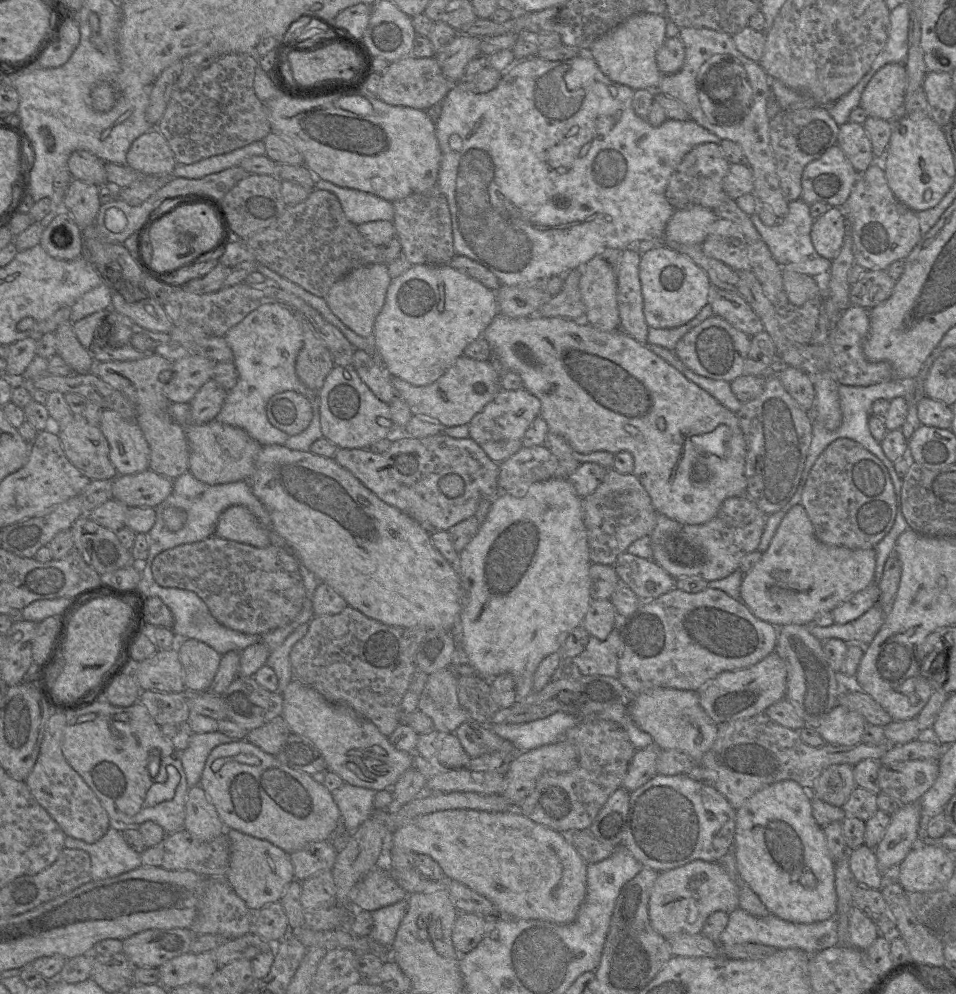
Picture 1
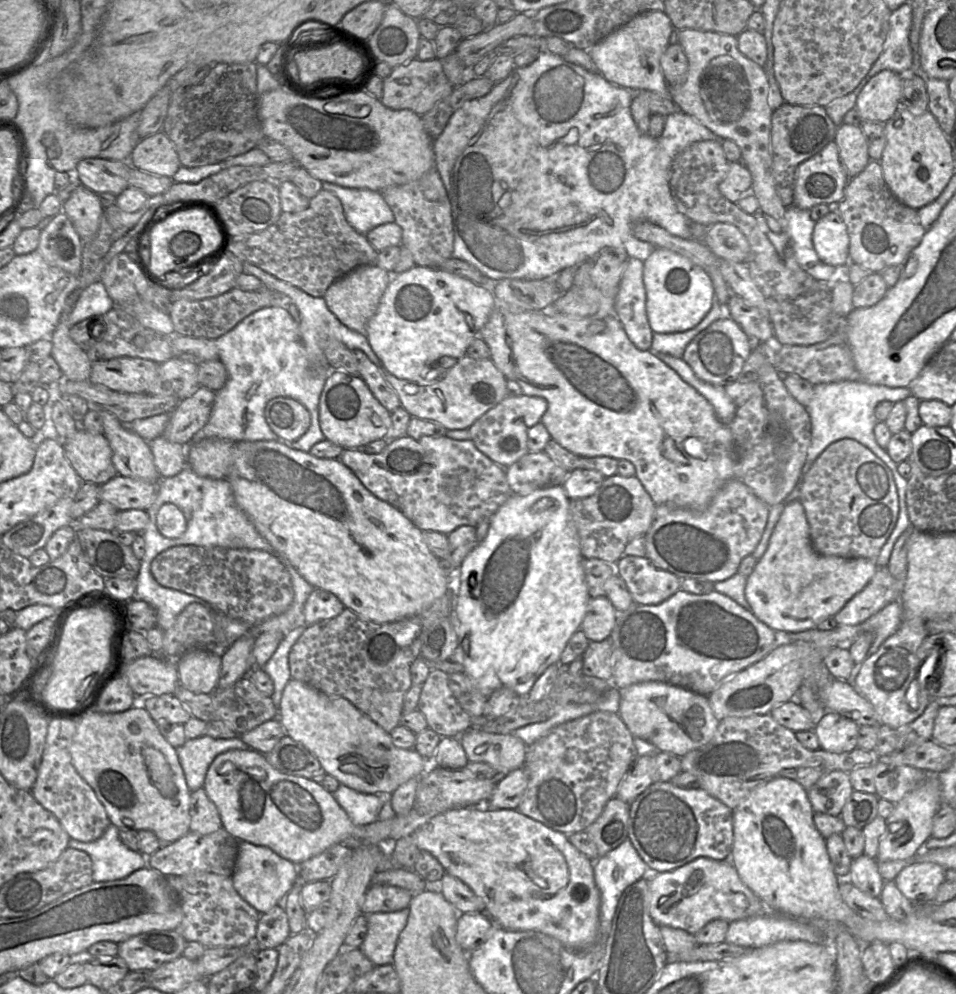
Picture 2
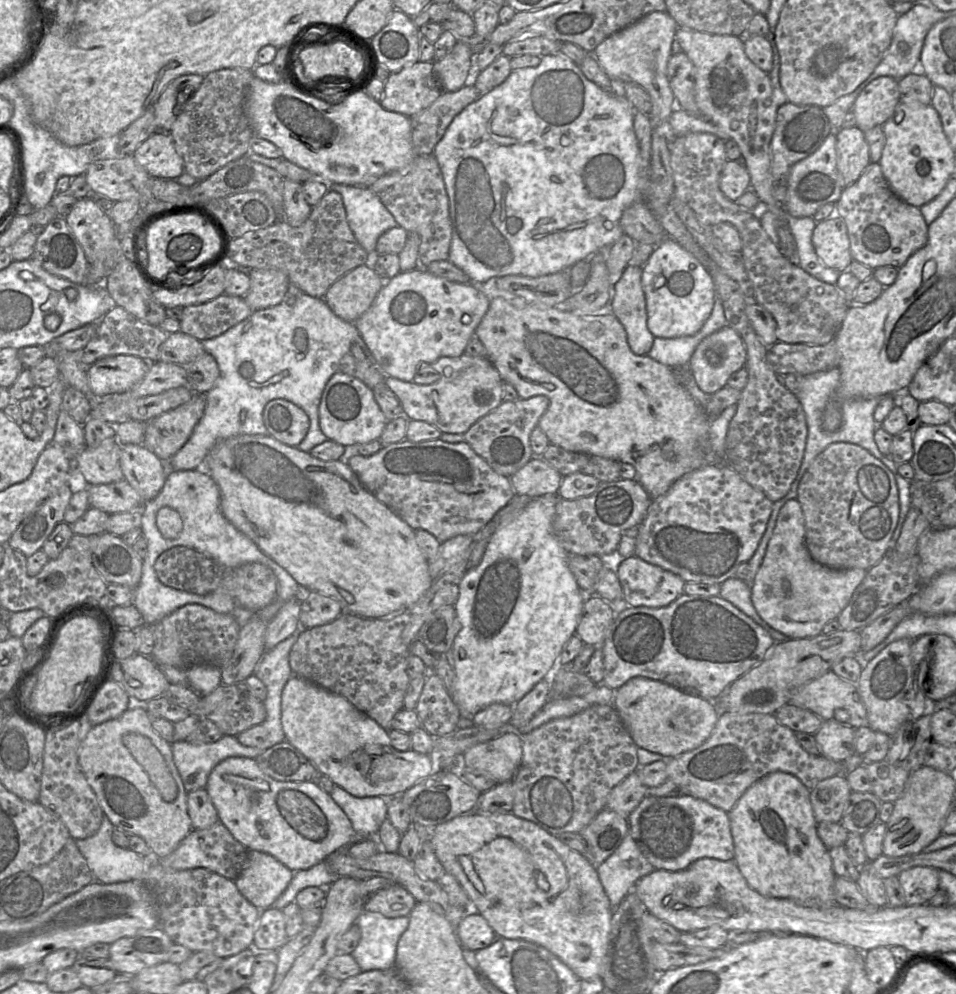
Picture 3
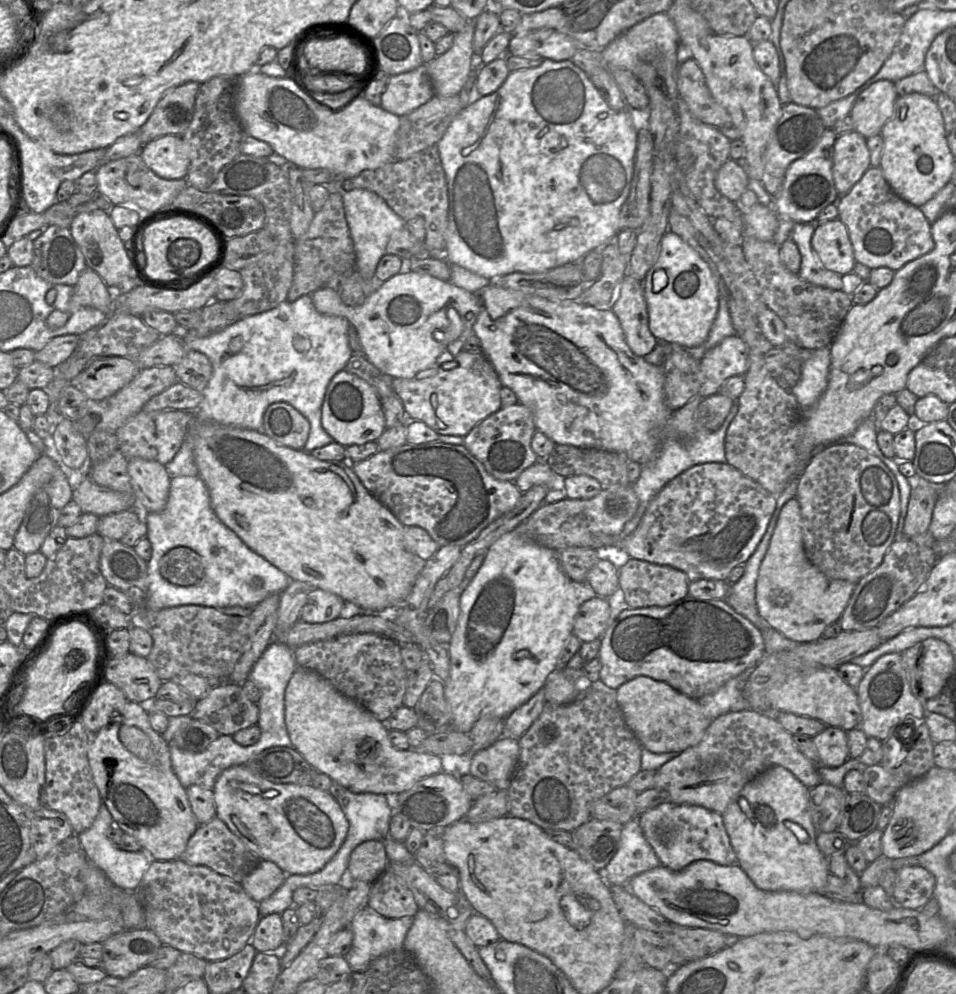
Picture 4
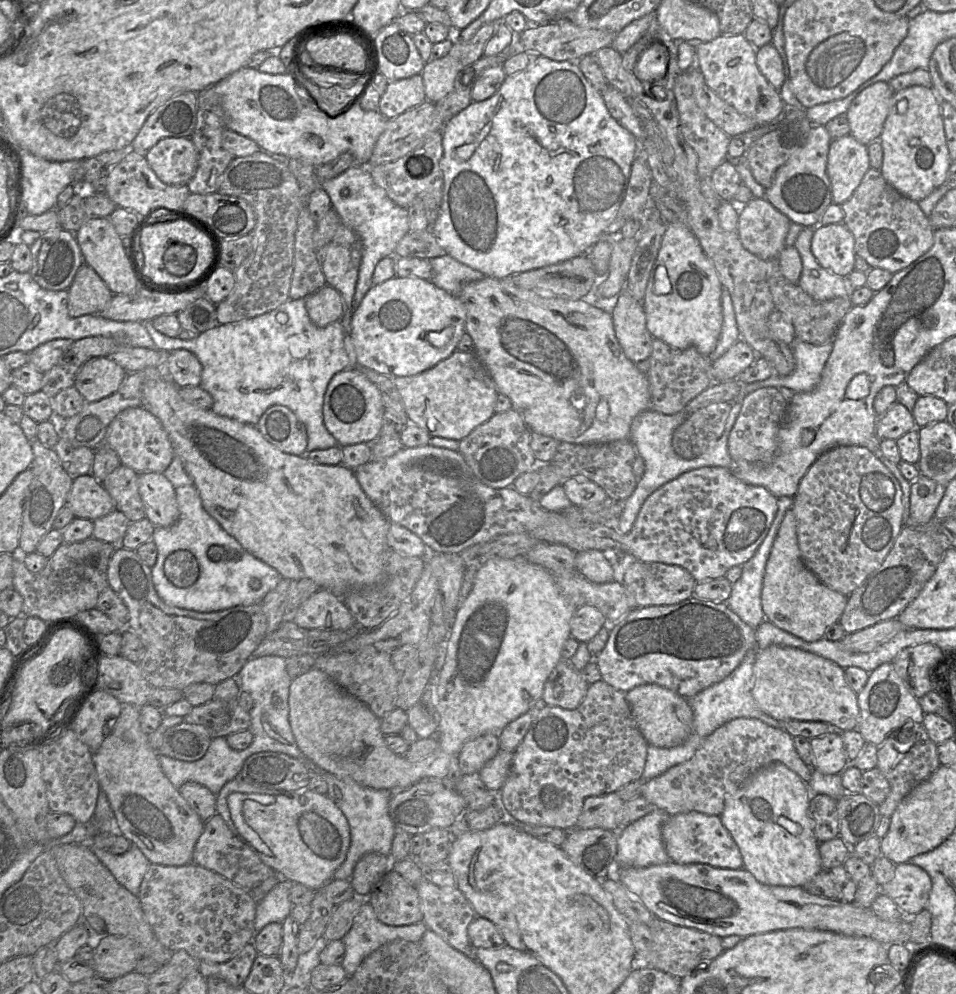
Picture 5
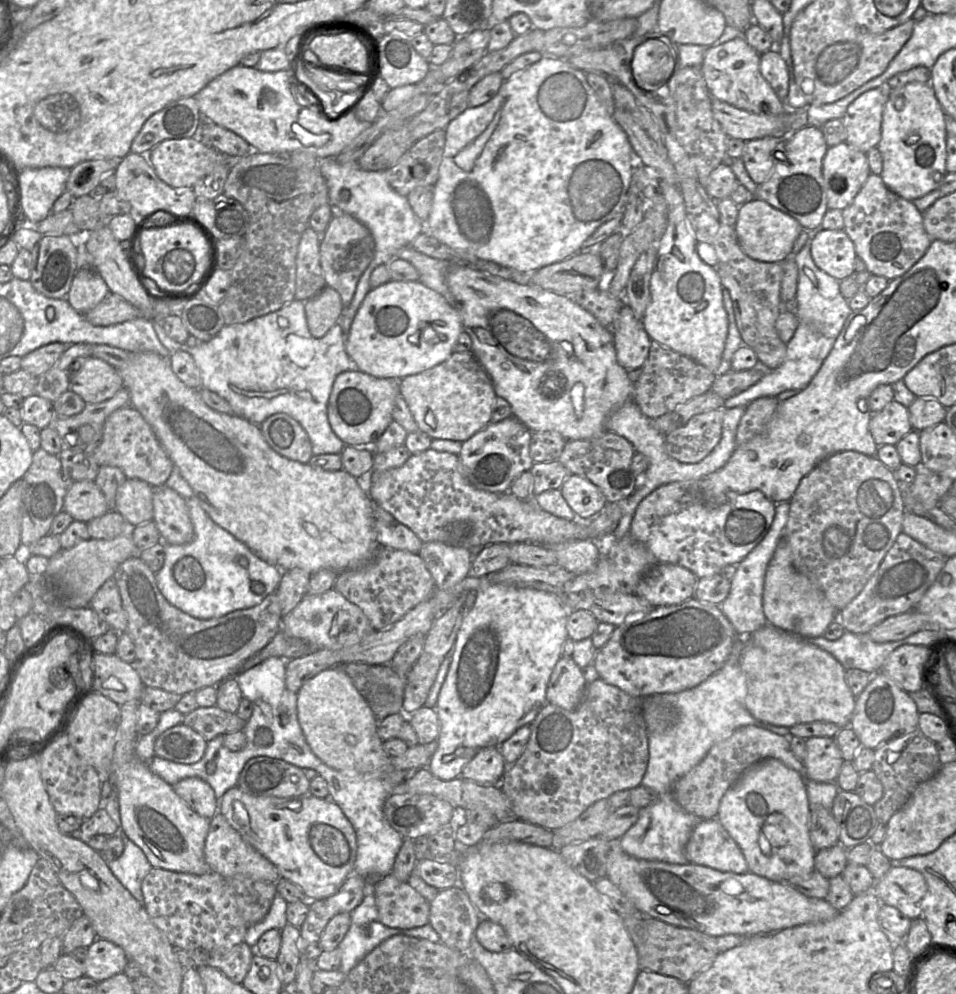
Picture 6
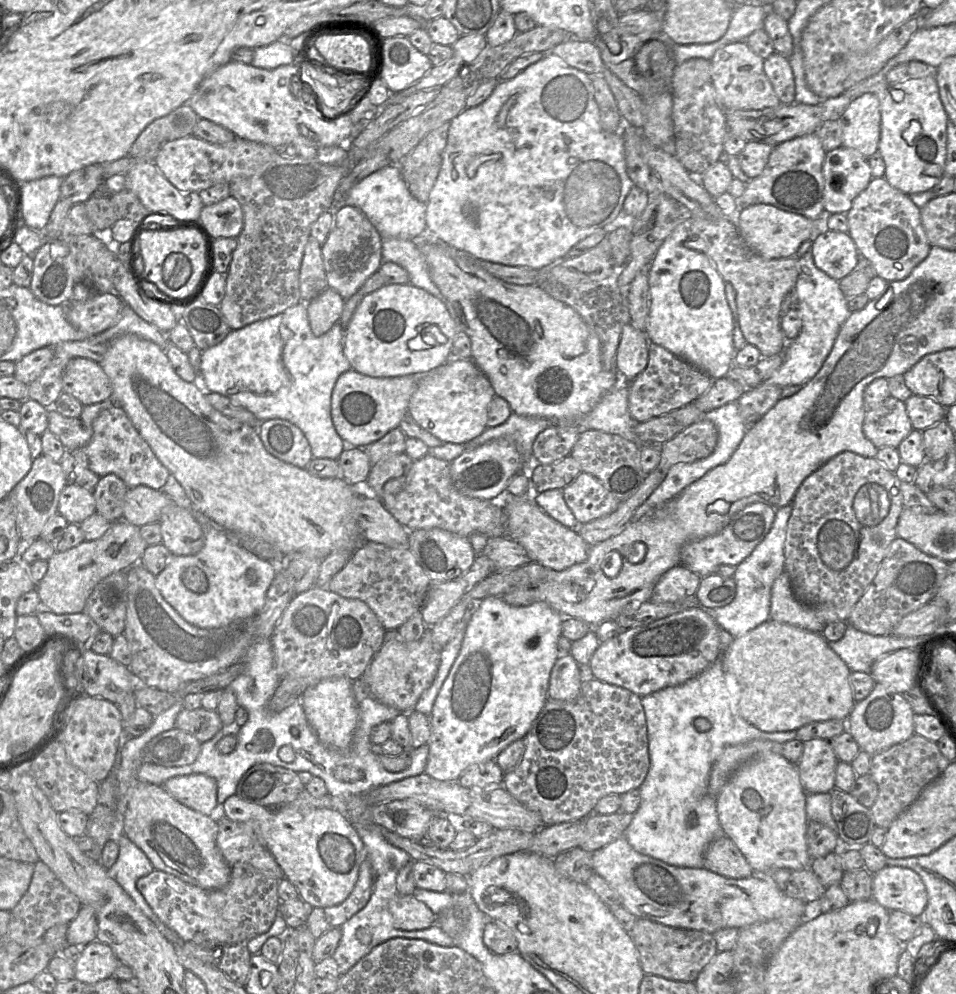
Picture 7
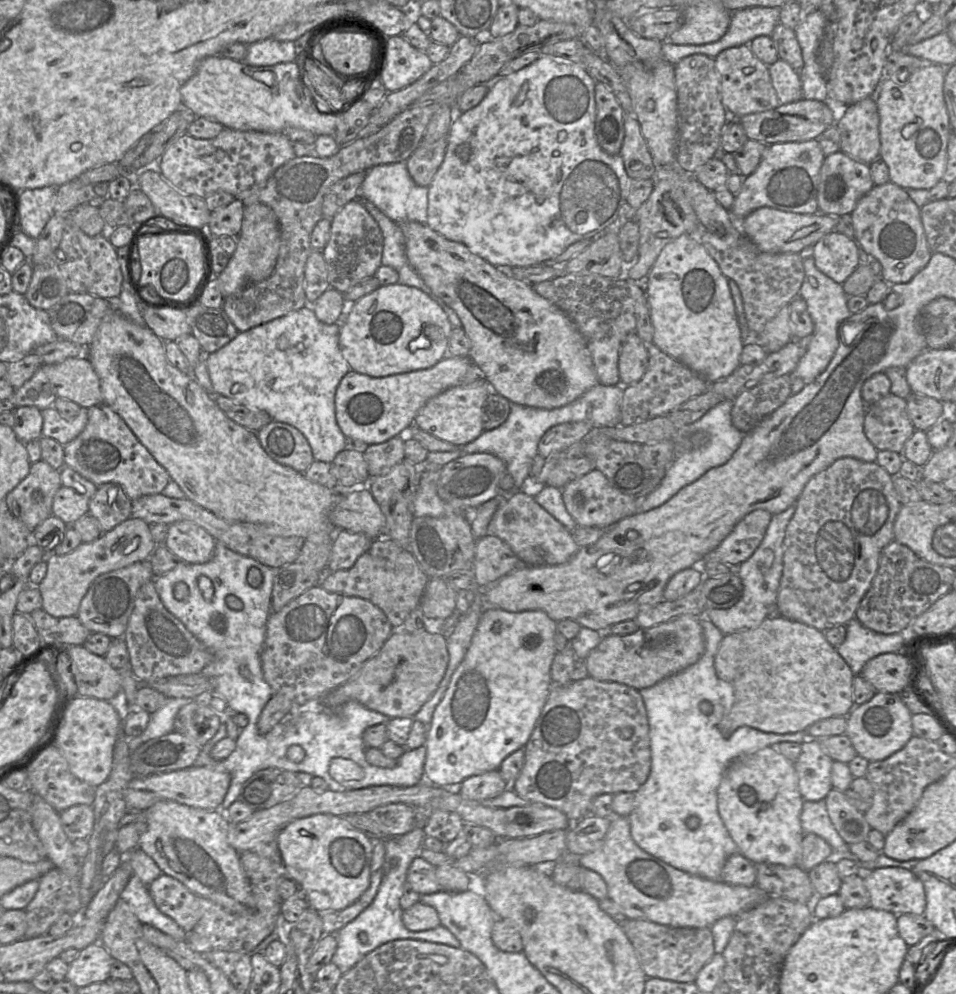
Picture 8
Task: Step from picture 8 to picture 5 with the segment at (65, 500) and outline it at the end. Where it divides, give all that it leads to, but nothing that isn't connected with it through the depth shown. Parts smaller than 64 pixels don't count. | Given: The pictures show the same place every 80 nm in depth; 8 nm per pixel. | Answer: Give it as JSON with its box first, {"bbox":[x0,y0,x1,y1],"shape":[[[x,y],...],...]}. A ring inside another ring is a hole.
{"bbox":[65,473,116,521],"shape":[[[91,473],[73,479],[65,505],[76,518],[92,521],[116,510],[113,498]]]}

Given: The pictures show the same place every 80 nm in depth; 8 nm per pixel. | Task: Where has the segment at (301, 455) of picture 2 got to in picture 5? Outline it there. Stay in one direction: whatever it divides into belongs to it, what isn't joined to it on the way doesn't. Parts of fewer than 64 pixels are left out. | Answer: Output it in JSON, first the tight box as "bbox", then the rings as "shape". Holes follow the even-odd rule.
{"bbox":[141,367,391,598],"shape":[[[150,367],[143,372],[141,406],[162,423],[173,445],[174,456],[181,458],[204,509],[247,552],[274,568],[282,578],[310,579],[341,598],[351,590],[379,582],[390,551],[387,533],[391,522],[364,493],[354,470],[343,464],[313,463],[307,454],[287,454],[267,441],[257,426],[187,403],[162,367]]]}

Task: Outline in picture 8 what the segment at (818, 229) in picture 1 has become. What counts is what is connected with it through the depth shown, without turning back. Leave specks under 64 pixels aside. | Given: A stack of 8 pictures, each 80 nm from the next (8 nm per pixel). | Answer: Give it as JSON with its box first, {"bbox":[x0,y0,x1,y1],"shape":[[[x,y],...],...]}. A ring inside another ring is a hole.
{"bbox":[813,230,860,284],"shape":[[[836,230],[820,238],[813,249],[816,267],[839,284],[860,264],[858,243]]]}

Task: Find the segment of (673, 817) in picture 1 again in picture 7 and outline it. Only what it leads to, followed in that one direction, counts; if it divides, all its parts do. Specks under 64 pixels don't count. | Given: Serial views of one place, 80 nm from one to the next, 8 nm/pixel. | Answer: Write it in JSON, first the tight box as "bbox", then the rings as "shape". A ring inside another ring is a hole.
{"bbox":[703,835,755,879],"shape":[[[726,835],[715,839],[708,846],[703,867],[732,879],[744,879],[755,874],[745,856]]]}

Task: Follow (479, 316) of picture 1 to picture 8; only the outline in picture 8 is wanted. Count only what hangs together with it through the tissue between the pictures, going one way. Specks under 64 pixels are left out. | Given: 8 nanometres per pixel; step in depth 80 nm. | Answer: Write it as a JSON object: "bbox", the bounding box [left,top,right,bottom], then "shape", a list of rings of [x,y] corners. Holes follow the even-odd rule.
{"bbox":[335,283,453,377],"shape":[[[399,283],[380,286],[355,303],[349,303],[341,323],[335,324],[340,324],[339,346],[350,369],[371,377],[386,377],[433,367],[448,355],[449,341],[453,330],[446,312],[437,302],[418,288]],[[430,325],[438,326],[442,330],[442,339],[431,342],[429,348],[411,351],[410,342],[420,336],[425,327]]]}

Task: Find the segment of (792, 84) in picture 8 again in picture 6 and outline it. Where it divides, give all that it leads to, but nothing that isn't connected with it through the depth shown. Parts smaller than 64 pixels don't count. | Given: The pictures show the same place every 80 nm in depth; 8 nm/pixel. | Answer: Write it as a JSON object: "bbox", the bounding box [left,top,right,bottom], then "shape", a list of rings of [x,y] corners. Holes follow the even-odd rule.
{"bbox":[760,48,789,102],"shape":[[[776,48],[760,54],[760,71],[776,95],[785,102],[789,91],[789,73]]]}

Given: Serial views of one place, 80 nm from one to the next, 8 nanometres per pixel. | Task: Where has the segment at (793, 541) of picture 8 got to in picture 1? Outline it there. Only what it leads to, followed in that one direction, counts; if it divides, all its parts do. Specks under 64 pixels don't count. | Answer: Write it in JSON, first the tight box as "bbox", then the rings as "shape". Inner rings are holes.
{"bbox":[801,438,896,549],"shape":[[[841,438],[819,456],[806,481],[801,502],[817,539],[832,546],[849,549],[875,549],[892,528],[896,517],[896,497],[889,472],[883,462],[856,441]]]}

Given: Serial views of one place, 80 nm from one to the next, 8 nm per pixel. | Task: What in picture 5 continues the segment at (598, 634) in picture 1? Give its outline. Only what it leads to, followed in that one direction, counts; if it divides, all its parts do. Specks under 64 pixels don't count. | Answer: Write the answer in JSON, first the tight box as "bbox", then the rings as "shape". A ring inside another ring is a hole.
{"bbox":[570,605,608,643],"shape":[[[584,605],[573,614],[570,634],[579,643],[587,643],[608,625],[606,617],[596,607]]]}

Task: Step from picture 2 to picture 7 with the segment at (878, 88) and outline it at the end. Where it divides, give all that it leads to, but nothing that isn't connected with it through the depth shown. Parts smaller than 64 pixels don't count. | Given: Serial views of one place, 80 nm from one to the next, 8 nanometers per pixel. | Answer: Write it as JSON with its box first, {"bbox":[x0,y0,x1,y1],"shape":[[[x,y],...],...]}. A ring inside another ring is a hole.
{"bbox":[840,93,880,158],"shape":[[[875,93],[854,99],[840,116],[843,146],[865,158],[878,152],[880,141],[880,101]]]}

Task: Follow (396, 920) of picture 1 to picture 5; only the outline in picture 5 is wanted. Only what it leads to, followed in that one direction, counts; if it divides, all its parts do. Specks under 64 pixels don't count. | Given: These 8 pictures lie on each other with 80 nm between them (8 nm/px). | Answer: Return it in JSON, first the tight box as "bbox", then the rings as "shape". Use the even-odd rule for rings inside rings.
{"bbox":[340,898,427,976],"shape":[[[366,898],[351,928],[341,939],[345,946],[345,953],[340,965],[347,976],[351,976],[362,961],[382,945],[396,939],[419,943],[427,929],[423,921],[403,926],[390,926],[382,923]]]}

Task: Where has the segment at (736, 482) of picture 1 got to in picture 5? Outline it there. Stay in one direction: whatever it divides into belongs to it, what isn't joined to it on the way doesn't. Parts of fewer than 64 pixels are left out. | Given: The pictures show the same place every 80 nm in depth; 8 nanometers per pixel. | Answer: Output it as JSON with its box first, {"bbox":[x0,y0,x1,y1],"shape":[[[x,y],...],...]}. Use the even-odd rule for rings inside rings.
{"bbox":[459,277,651,444],"shape":[[[485,277],[465,284],[459,298],[466,308],[465,330],[473,340],[474,353],[493,379],[498,394],[501,393],[510,398],[513,409],[520,413],[532,432],[550,436],[560,443],[568,442],[573,444],[599,444],[630,439],[630,428],[635,417],[646,410],[651,410],[651,396],[647,375],[640,372],[637,365],[626,357],[616,337],[611,313],[591,305],[585,299],[568,299],[537,293],[516,286],[511,279],[492,277]]]}

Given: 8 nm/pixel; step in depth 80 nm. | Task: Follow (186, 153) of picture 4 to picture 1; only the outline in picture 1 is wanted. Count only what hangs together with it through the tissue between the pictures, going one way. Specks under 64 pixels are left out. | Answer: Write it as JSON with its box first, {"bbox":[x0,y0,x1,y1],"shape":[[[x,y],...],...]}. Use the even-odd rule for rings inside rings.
{"bbox":[126,128,177,176],"shape":[[[153,128],[138,137],[126,155],[127,165],[143,175],[170,176],[177,164],[164,136]]]}

